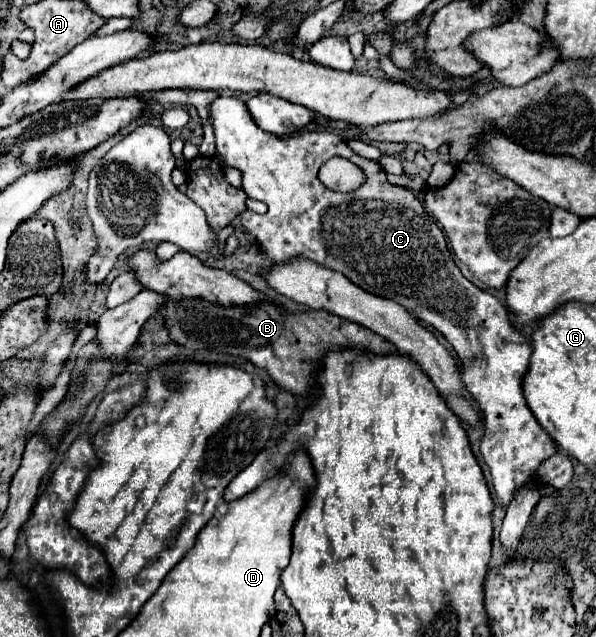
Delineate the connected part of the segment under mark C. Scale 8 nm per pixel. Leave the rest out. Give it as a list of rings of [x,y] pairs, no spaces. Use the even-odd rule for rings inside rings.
[[[227,92],[209,104],[209,116],[211,116],[213,132],[215,132],[217,152],[225,158],[227,166],[237,168],[241,172],[243,176],[241,188],[245,190],[245,194],[249,198],[265,202],[269,208],[265,214],[251,214],[249,210],[241,214],[243,226],[255,236],[263,252],[269,256],[267,262],[269,264],[285,262],[301,254],[305,258],[311,258],[315,262],[321,262],[327,268],[333,268],[345,274],[353,284],[367,290],[369,294],[395,300],[397,304],[407,308],[411,314],[415,314],[415,318],[439,330],[459,354],[463,362],[461,374],[463,374],[465,388],[471,392],[471,396],[475,398],[475,402],[485,414],[487,430],[481,440],[481,454],[485,464],[491,470],[491,482],[493,482],[499,506],[507,508],[519,488],[527,484],[535,484],[535,486],[541,484],[537,478],[539,476],[537,470],[543,464],[543,460],[551,458],[557,450],[551,436],[535,420],[523,396],[523,378],[529,366],[531,346],[509,322],[509,314],[503,308],[503,304],[489,292],[473,286],[461,274],[461,270],[451,258],[443,232],[433,222],[433,218],[425,212],[419,198],[403,186],[389,184],[385,170],[377,162],[355,154],[337,134],[313,130],[313,132],[303,132],[299,136],[277,138],[275,134],[261,130],[253,122],[247,110],[247,104]],[[333,156],[349,158],[353,164],[357,164],[365,172],[367,180],[359,190],[343,194],[343,192],[329,190],[325,184],[319,182],[317,178],[319,166]]]

